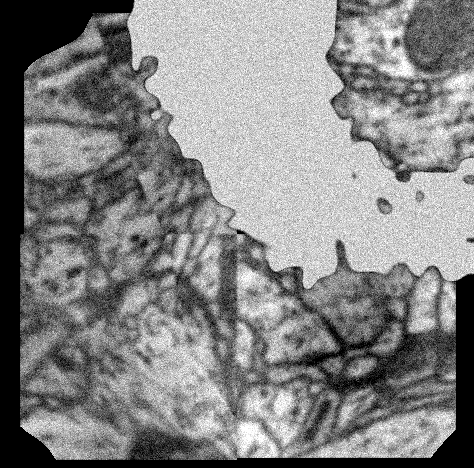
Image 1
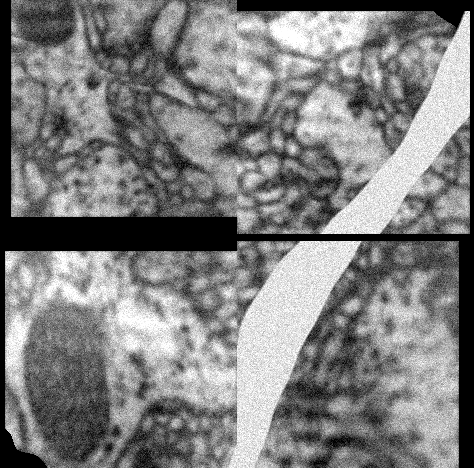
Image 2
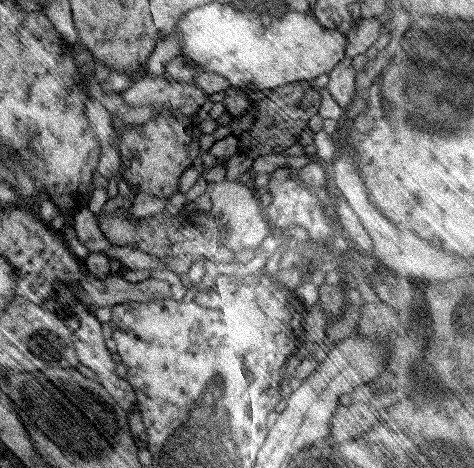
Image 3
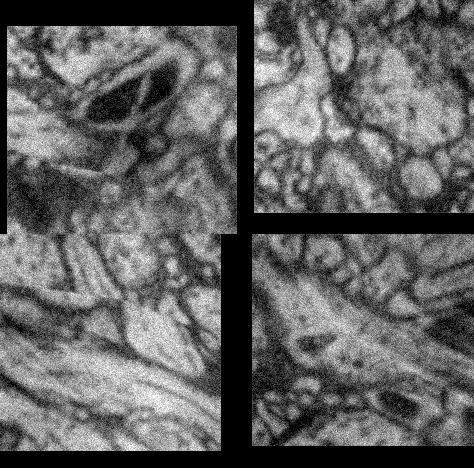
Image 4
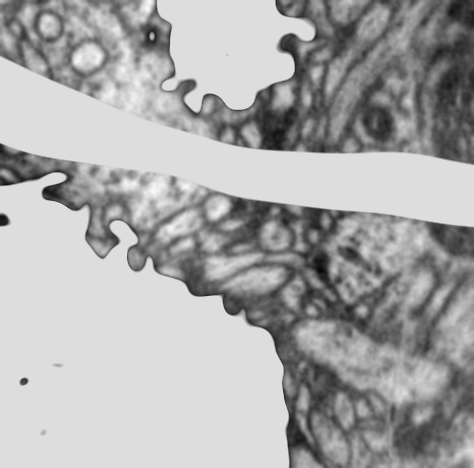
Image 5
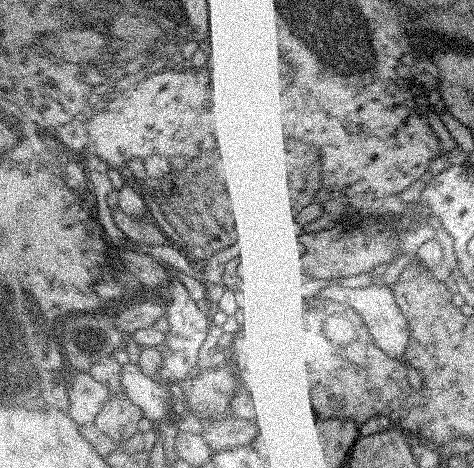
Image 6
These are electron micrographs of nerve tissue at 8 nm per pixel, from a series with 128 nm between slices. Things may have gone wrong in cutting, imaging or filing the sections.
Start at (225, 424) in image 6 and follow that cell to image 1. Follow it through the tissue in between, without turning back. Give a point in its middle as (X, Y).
(387, 343)

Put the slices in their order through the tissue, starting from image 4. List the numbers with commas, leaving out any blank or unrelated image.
4, 5, 1, 6, 2, 3

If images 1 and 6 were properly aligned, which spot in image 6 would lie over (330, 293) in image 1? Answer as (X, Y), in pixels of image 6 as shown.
(217, 375)

